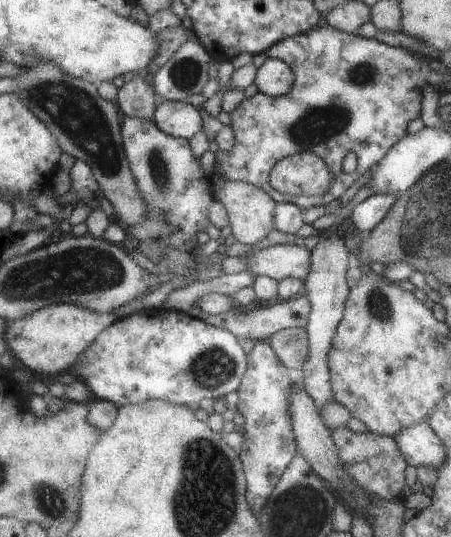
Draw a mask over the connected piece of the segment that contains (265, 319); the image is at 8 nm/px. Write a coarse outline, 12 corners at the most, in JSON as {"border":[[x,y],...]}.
{"border":[[300,294],[247,312],[236,309],[196,319],[231,332],[242,344],[288,327],[305,327]]}

